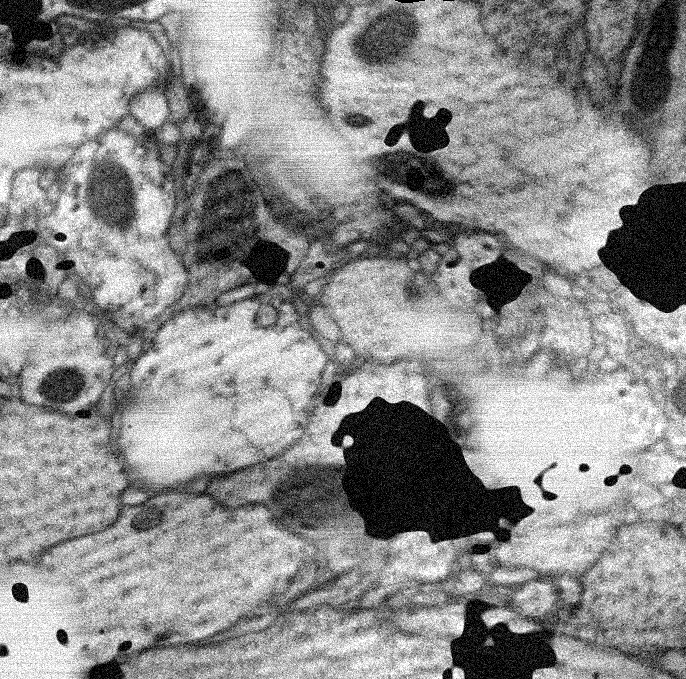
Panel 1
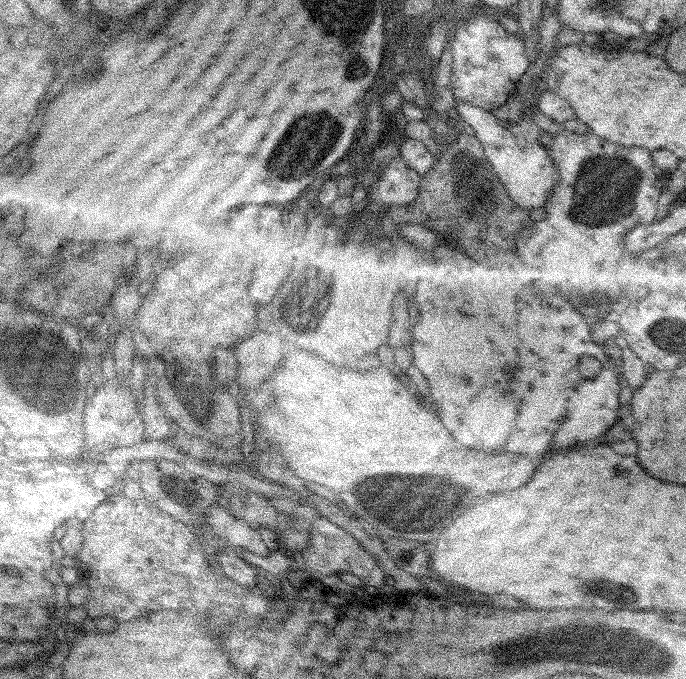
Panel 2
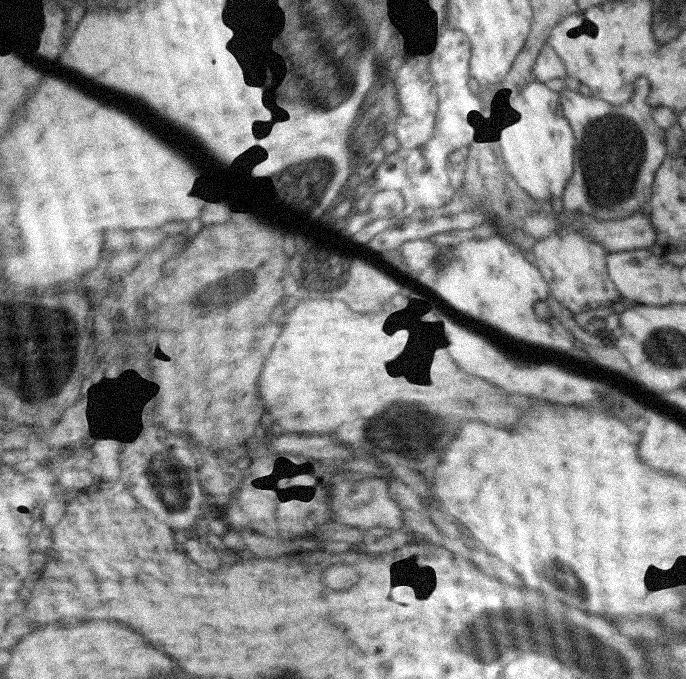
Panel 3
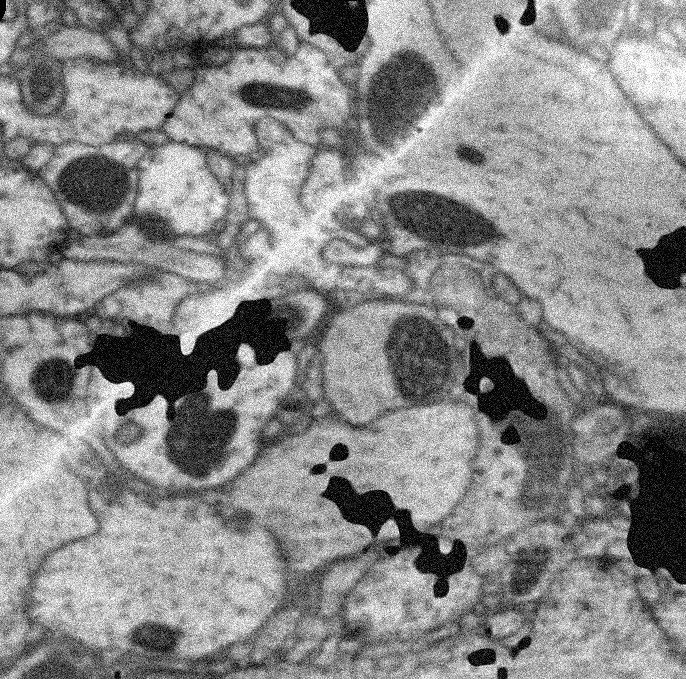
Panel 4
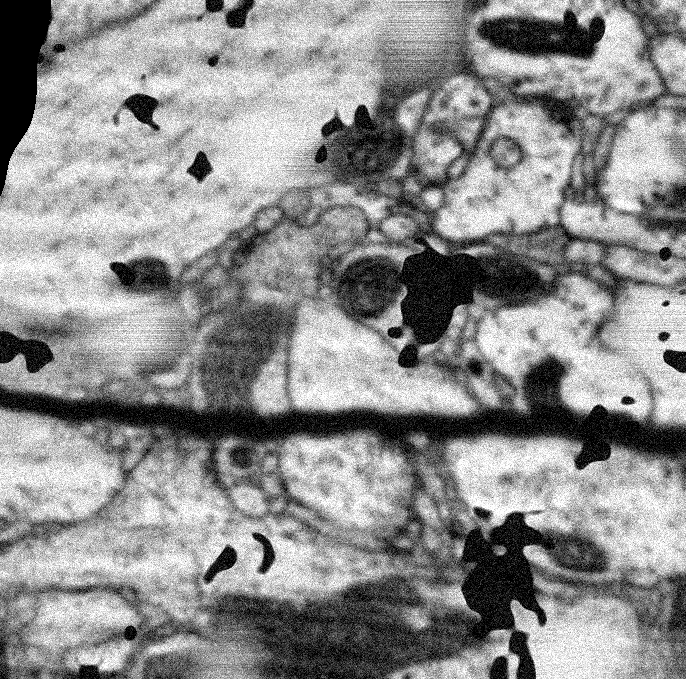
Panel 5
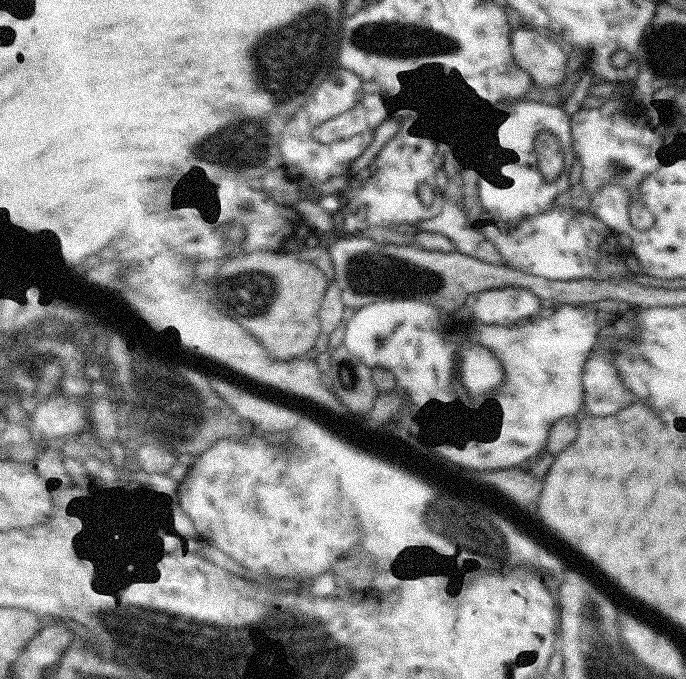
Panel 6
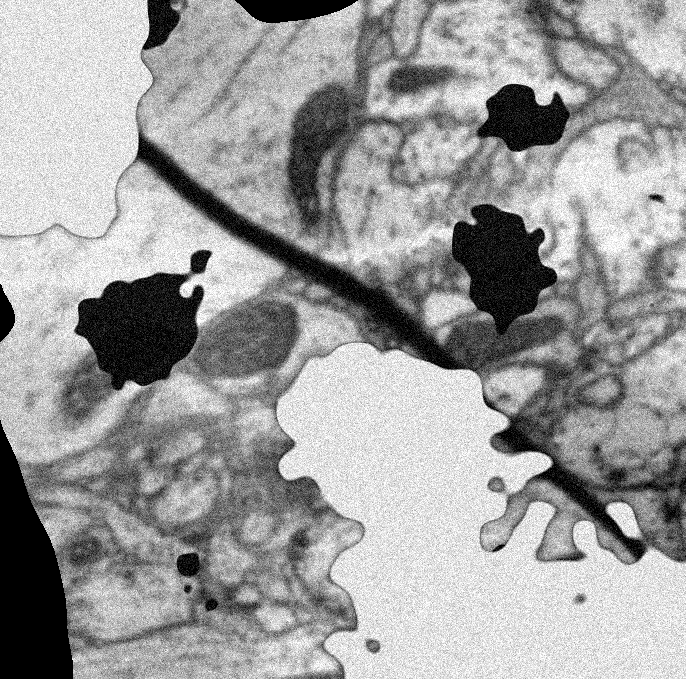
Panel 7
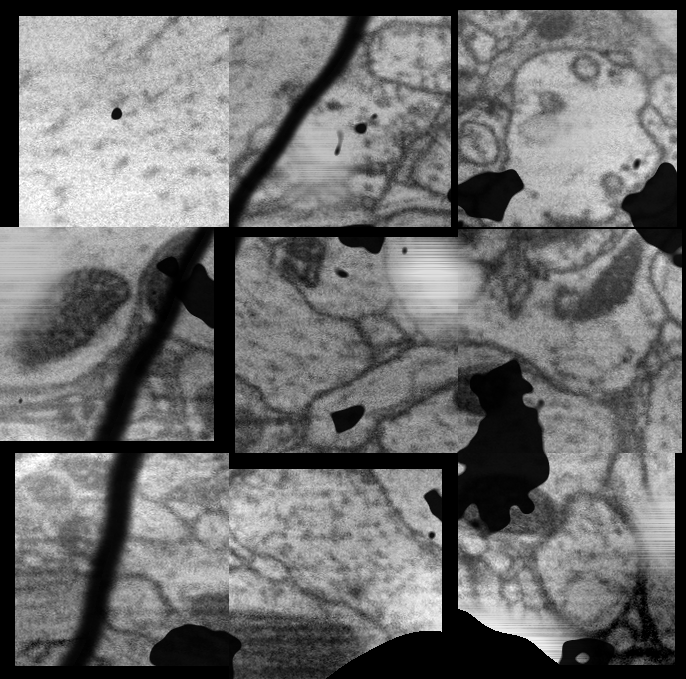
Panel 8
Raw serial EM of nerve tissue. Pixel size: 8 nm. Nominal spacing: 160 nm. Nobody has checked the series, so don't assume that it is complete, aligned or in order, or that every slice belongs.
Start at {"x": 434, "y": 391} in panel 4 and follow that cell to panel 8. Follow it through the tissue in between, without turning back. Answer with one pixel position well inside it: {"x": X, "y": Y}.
{"x": 354, "y": 286}

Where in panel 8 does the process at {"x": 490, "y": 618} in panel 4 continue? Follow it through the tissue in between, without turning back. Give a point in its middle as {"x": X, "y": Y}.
{"x": 218, "y": 531}

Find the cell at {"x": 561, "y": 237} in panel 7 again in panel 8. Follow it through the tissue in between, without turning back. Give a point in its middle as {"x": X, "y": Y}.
{"x": 443, "y": 169}

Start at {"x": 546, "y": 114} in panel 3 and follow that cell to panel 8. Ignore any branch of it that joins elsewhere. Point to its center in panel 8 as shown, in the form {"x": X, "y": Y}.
{"x": 568, "y": 134}

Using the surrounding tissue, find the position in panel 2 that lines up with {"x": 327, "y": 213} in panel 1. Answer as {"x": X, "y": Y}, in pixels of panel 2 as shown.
{"x": 385, "y": 178}

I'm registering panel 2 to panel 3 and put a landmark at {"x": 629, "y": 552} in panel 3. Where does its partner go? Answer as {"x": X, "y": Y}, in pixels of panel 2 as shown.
{"x": 656, "y": 553}

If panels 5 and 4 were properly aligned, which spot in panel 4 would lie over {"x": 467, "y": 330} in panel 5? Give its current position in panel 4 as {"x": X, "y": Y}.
{"x": 309, "y": 383}

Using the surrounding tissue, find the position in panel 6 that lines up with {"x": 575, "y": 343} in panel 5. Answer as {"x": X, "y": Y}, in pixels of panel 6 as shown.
{"x": 445, "y": 326}

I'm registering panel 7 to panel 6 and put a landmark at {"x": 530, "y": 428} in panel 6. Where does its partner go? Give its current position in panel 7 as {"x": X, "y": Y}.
{"x": 665, "y": 445}

